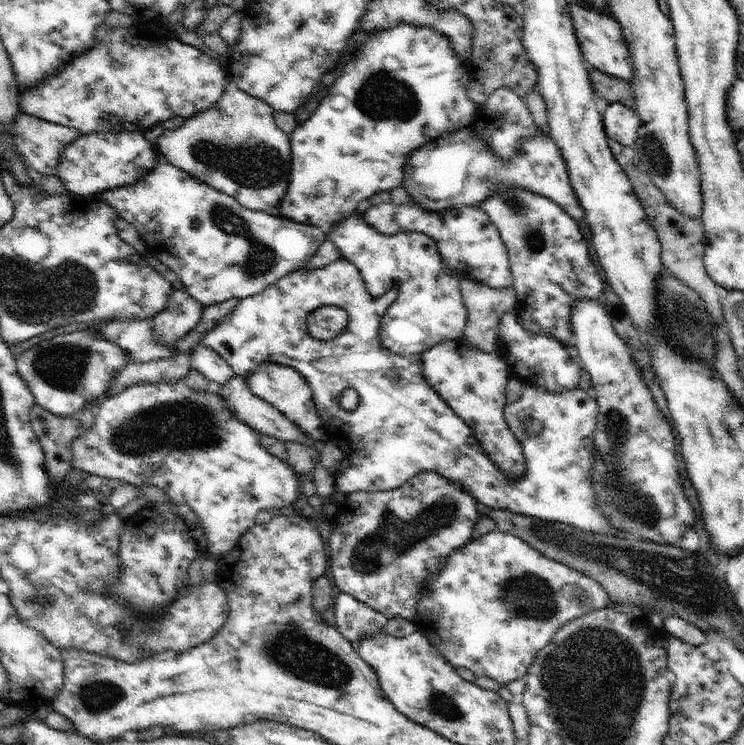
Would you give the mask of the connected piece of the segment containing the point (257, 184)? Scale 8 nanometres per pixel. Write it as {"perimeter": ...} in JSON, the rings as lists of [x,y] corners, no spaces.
{"perimeter":[[[227,83],[220,100],[176,130],[165,130],[156,148],[170,164],[235,198],[244,208],[277,214],[291,174],[292,143],[274,121],[274,110]]]}

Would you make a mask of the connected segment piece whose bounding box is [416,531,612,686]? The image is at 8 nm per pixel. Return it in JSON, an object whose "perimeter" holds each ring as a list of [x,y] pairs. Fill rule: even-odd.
{"perimeter":[[[496,531],[482,535],[481,538],[474,539],[472,542],[468,542],[466,546],[454,550],[452,556],[448,558],[448,562],[444,564],[444,568],[442,568],[436,576],[432,576],[432,578],[422,586],[422,598],[420,598],[420,604],[418,604],[416,626],[417,630],[428,638],[430,644],[432,644],[455,669],[466,668],[466,670],[473,672],[476,677],[486,676],[486,678],[492,678],[499,684],[505,686],[513,680],[525,678],[528,674],[528,669],[534,662],[534,658],[538,656],[538,652],[554,638],[554,634],[567,622],[580,618],[582,615],[588,614],[593,610],[602,610],[611,602],[606,590],[604,590],[594,578],[590,578],[582,574],[582,572],[578,572],[578,570],[562,564],[562,562],[556,562],[544,556],[541,552],[538,552],[538,550],[526,544],[526,542],[520,540],[520,538],[512,536],[512,534]]]}

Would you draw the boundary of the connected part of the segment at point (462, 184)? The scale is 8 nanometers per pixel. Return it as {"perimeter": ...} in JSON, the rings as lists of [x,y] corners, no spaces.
{"perimeter":[[[468,124],[458,132],[444,134],[414,150],[404,162],[402,187],[408,191],[414,204],[438,214],[461,206],[479,207],[486,198],[498,194],[502,189],[528,190],[532,194],[557,202],[574,220],[584,218],[584,210],[574,190],[570,188],[568,172],[560,150],[554,146],[552,140],[544,138],[540,133],[522,140],[514,158],[502,160],[488,148],[482,138],[475,136],[474,130]]]}

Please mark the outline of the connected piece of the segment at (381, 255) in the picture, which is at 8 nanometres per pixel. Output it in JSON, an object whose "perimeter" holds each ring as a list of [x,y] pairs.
{"perimeter":[[[357,211],[338,222],[328,236],[342,257],[352,262],[372,298],[381,298],[397,286],[396,300],[379,324],[379,346],[398,356],[420,355],[446,340],[461,339],[468,313],[460,290],[461,278],[442,262],[436,243],[427,234],[410,232],[394,236],[378,234]]]}

